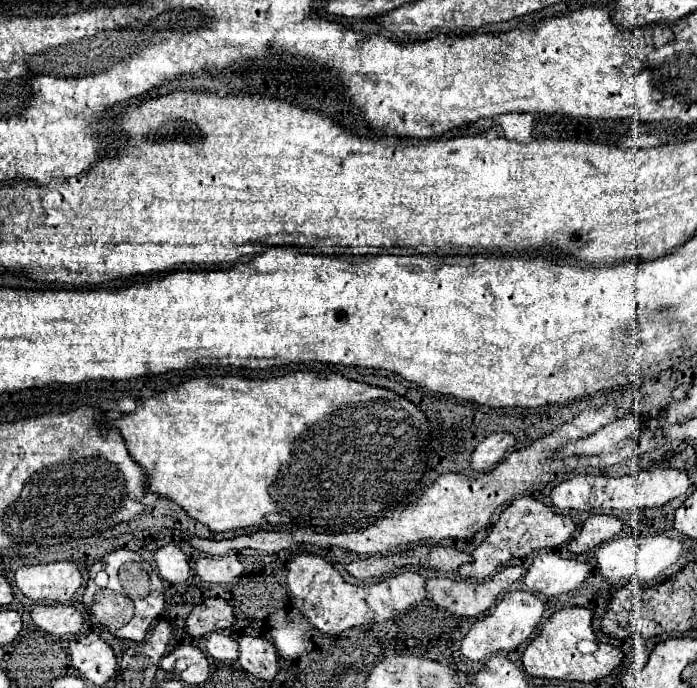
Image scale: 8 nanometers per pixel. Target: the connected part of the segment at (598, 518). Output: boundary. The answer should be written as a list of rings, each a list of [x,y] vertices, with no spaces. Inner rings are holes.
[[[594,515],[584,521],[580,535],[568,545],[574,553],[586,553],[604,541],[616,537],[624,529],[624,521],[614,515]]]

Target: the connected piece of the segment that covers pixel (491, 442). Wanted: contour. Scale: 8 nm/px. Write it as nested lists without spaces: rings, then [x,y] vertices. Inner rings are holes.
[[[494,433],[492,437],[486,437],[470,457],[470,469],[476,473],[488,473],[502,457],[504,453],[514,447],[514,437],[508,433]]]

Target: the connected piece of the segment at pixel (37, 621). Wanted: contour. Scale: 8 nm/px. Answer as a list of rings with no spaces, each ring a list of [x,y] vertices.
[[[34,605],[30,619],[36,627],[52,635],[78,633],[84,625],[84,615],[74,605]]]

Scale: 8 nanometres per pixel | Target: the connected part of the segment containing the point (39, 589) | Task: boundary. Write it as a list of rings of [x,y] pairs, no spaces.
[[[56,561],[22,567],[14,573],[14,581],[16,587],[32,601],[68,603],[82,585],[82,575],[74,563]]]

